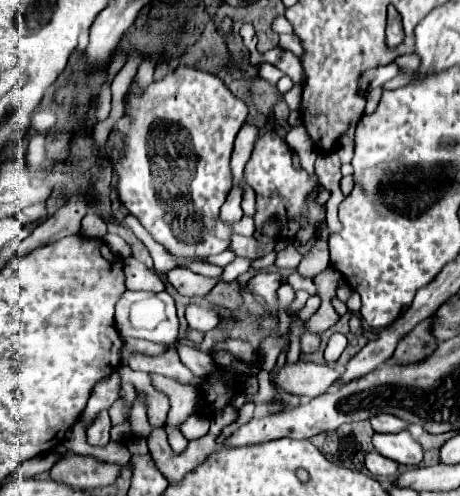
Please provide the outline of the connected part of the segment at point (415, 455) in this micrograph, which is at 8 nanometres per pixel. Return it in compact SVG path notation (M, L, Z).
M402 429L400 433L374 433L372 445L380 455L402 465L418 465L424 453L408 429Z

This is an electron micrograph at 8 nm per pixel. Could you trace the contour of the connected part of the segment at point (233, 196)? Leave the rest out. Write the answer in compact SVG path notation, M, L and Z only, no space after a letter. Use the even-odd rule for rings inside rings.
M234 187L234 189L228 193L224 205L220 207L220 219L222 219L224 223L234 223L234 221L240 219L240 215L244 215L242 209L240 209L240 199L242 199L242 191Z

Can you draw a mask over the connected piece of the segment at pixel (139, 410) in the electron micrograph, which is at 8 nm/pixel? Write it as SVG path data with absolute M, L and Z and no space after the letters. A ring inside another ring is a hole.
M138 395L138 399L134 401L134 407L130 411L130 425L132 425L132 431L136 437L148 437L152 427L148 423L148 417L146 417L146 407L142 403L142 395Z

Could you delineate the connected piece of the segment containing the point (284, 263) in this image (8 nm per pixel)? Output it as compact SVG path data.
M288 245L284 251L278 251L278 253L276 253L274 265L276 265L278 269L296 269L298 263L300 263L300 259L302 259L302 255L300 255L292 245Z

